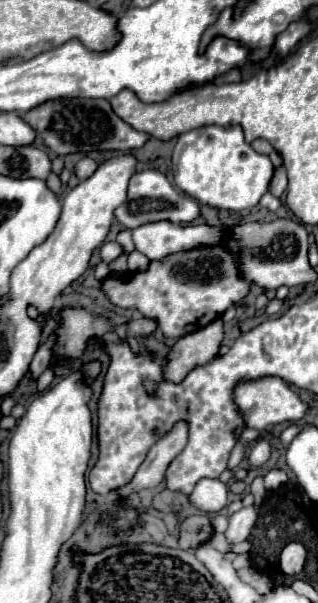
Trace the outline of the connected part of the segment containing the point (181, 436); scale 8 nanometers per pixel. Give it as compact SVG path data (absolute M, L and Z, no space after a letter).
M178 422L166 436L162 436L148 452L146 460L136 470L134 478L116 488L116 494L120 498L128 498L132 492L138 492L142 488L154 488L164 480L168 464L182 452L188 440L188 428L184 422Z

